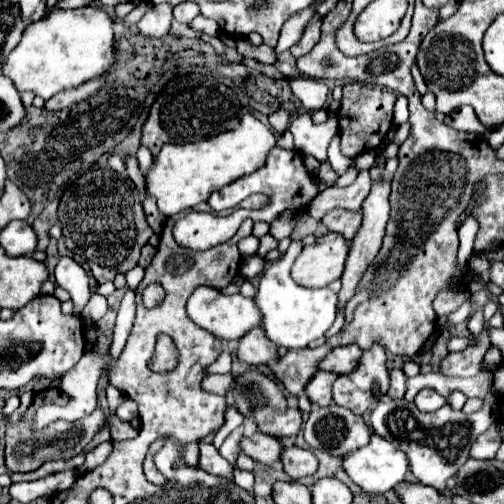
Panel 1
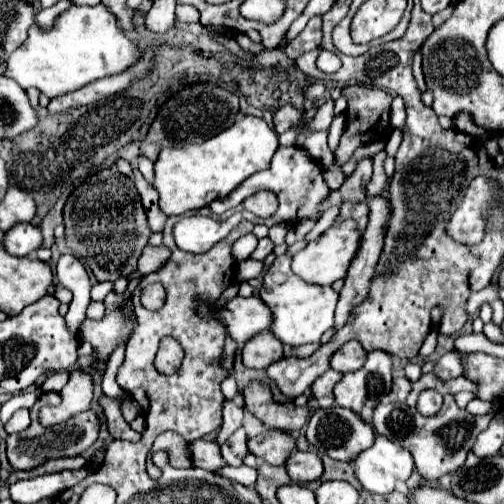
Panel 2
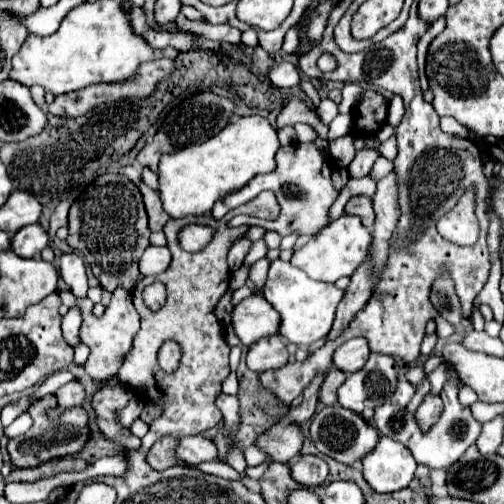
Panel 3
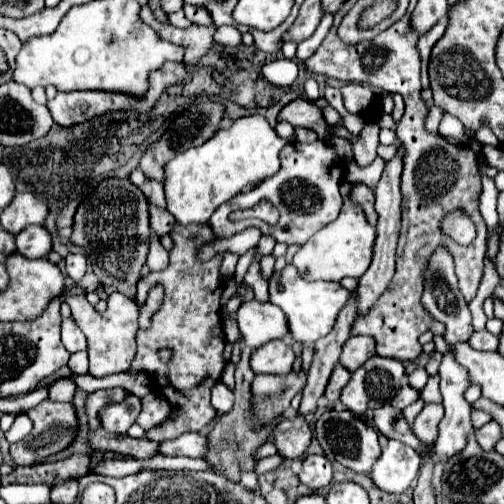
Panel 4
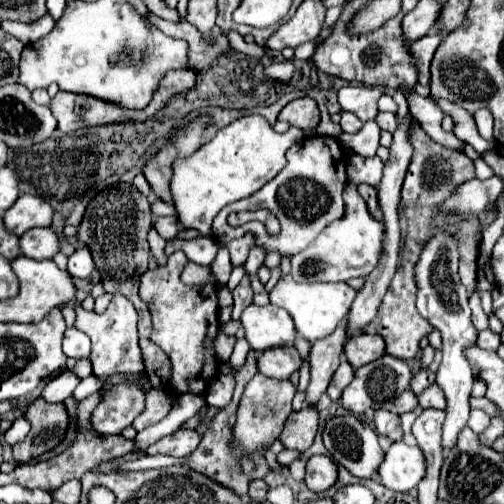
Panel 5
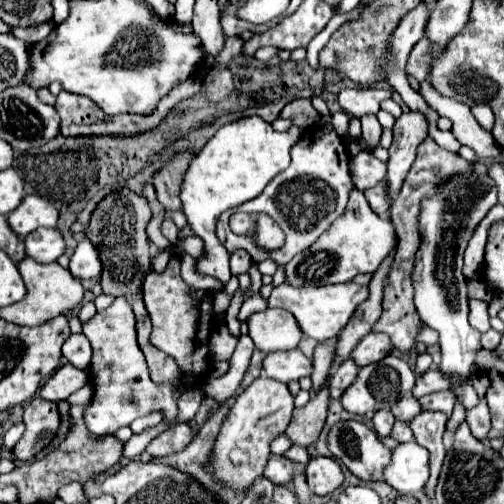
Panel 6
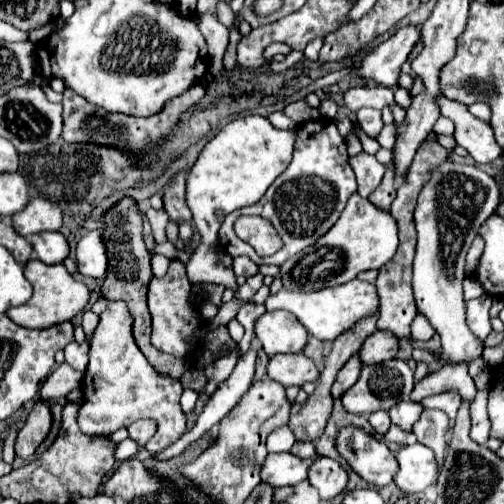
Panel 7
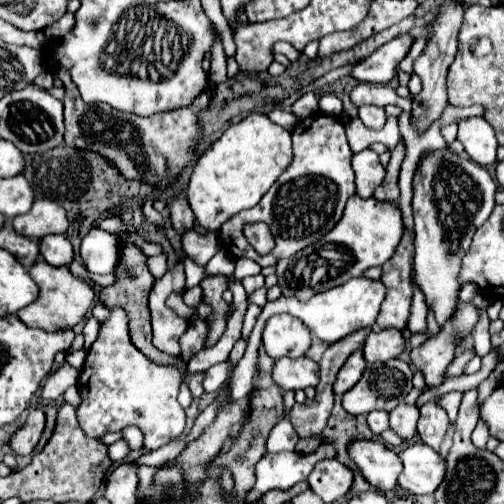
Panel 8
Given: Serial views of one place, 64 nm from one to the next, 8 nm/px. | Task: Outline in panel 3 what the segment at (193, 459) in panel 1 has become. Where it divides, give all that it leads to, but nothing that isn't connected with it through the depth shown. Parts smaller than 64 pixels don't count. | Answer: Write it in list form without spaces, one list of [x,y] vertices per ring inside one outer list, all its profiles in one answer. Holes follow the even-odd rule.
[[[176,436],[160,438],[148,452],[149,465],[157,471],[181,465],[183,460],[176,456],[176,444],[180,444],[180,438],[176,438]]]

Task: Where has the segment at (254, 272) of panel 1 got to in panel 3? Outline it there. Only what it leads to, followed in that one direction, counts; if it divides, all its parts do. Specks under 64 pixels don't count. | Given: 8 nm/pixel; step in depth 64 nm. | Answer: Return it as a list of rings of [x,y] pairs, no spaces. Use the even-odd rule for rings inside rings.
[[[242,264],[238,270],[234,270],[232,280],[230,280],[230,288],[236,290],[236,288],[244,286],[246,280],[248,280],[248,274],[250,274],[250,264]]]

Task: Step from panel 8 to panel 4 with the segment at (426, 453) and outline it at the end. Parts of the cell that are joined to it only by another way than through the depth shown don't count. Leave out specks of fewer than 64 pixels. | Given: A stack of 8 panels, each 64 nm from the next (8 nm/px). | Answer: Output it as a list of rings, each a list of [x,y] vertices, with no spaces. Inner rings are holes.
[[[388,440],[386,446],[382,446],[382,454],[368,476],[380,490],[400,494],[414,484],[420,460],[420,454],[406,444]]]

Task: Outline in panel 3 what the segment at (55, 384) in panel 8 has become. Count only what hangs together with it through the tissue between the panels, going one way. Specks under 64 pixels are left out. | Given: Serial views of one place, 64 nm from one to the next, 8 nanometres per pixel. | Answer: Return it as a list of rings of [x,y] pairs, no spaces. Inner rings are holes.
[[[72,380],[56,392],[56,398],[58,398],[58,408],[56,410],[62,414],[68,408],[82,406],[84,400],[86,400],[86,392],[84,392],[84,386],[82,386],[80,380]]]

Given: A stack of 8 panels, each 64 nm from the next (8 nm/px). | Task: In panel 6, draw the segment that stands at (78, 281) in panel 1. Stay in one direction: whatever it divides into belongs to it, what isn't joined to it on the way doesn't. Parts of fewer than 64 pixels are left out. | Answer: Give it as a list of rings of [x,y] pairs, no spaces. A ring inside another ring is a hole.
[[[82,240],[76,246],[74,256],[70,258],[70,272],[74,278],[94,278],[100,276],[100,258],[98,258],[98,250],[90,244],[90,240]],[[70,334],[68,340],[62,346],[62,354],[68,358],[70,364],[76,368],[86,368],[90,366],[90,344],[84,334]]]

